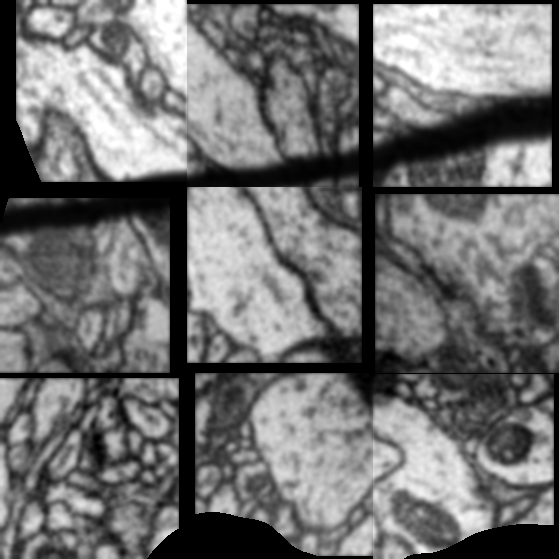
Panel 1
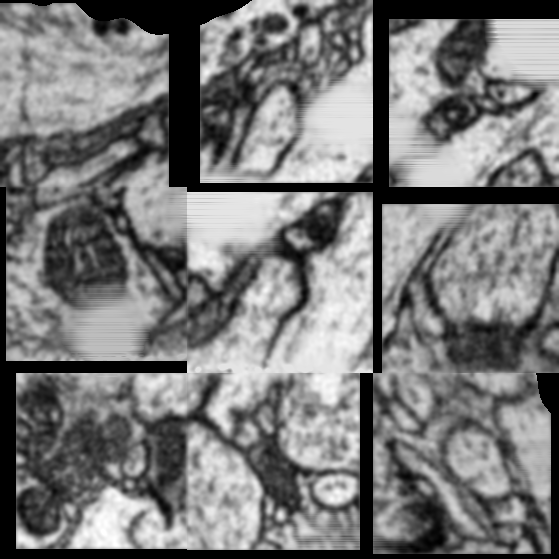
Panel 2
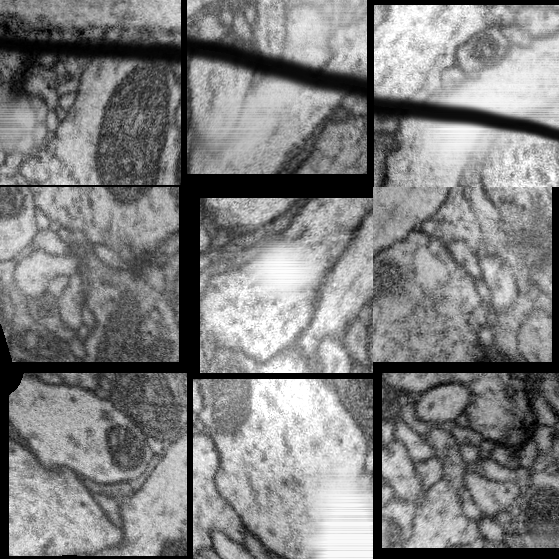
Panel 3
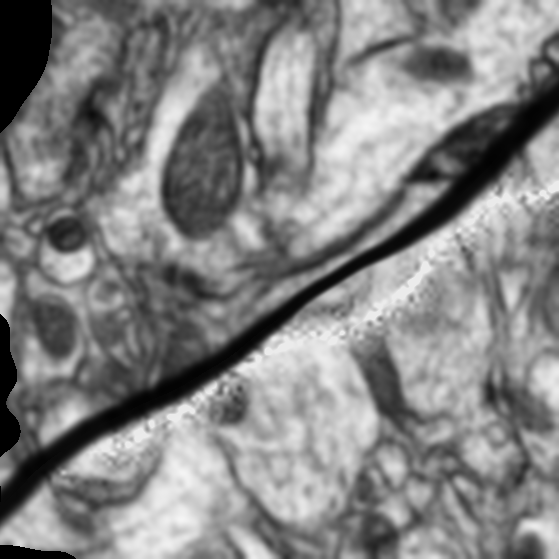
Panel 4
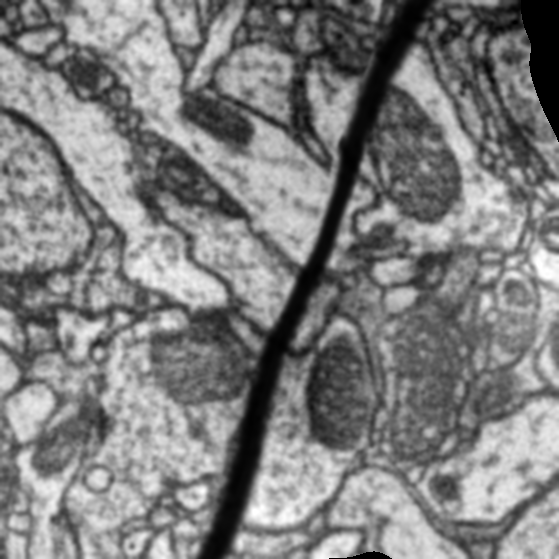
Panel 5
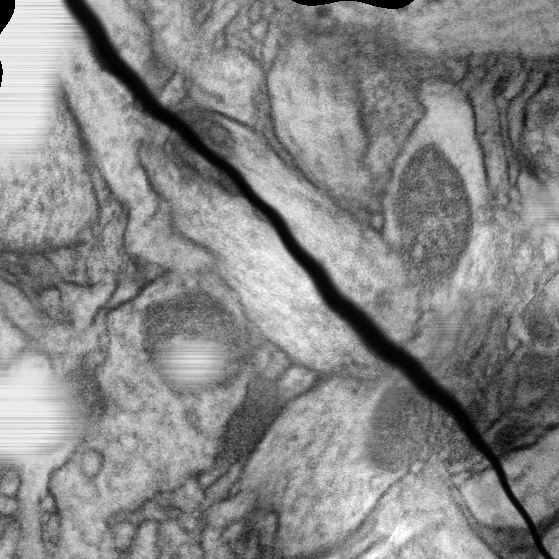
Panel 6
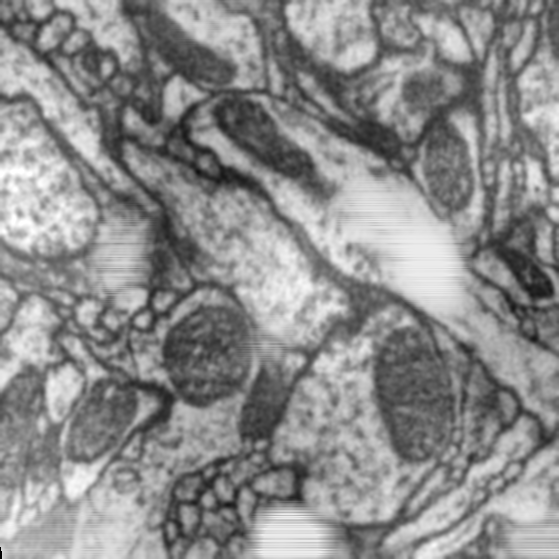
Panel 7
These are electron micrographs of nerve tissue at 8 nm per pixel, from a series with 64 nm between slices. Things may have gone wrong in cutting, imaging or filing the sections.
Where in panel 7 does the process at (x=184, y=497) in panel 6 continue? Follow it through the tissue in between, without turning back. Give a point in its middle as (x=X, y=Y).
(x=225, y=491)

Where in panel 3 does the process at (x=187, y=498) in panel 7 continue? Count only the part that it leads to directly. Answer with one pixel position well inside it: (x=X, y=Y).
(x=462, y=436)

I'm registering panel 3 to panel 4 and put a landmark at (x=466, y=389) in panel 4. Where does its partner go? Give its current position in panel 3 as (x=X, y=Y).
(x=450, y=353)

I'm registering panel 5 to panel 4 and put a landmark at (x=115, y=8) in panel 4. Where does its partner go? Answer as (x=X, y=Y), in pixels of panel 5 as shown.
(x=500, y=28)

